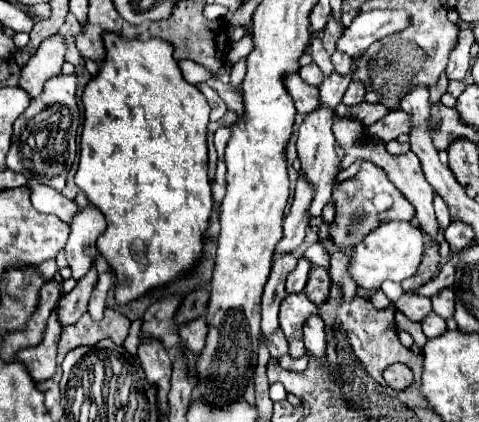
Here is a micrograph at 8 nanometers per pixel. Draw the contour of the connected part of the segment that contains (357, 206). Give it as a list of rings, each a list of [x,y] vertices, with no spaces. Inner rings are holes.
[[[362,162],[358,174],[350,180],[340,182],[334,188],[332,194],[336,202],[336,218],[330,226],[330,234],[340,248],[356,246],[360,240],[364,240],[366,234],[370,234],[374,228],[378,228],[384,222],[390,220],[404,220],[410,222],[414,218],[414,206],[404,198],[404,194],[390,184],[386,172],[382,168],[376,168],[376,164]]]

